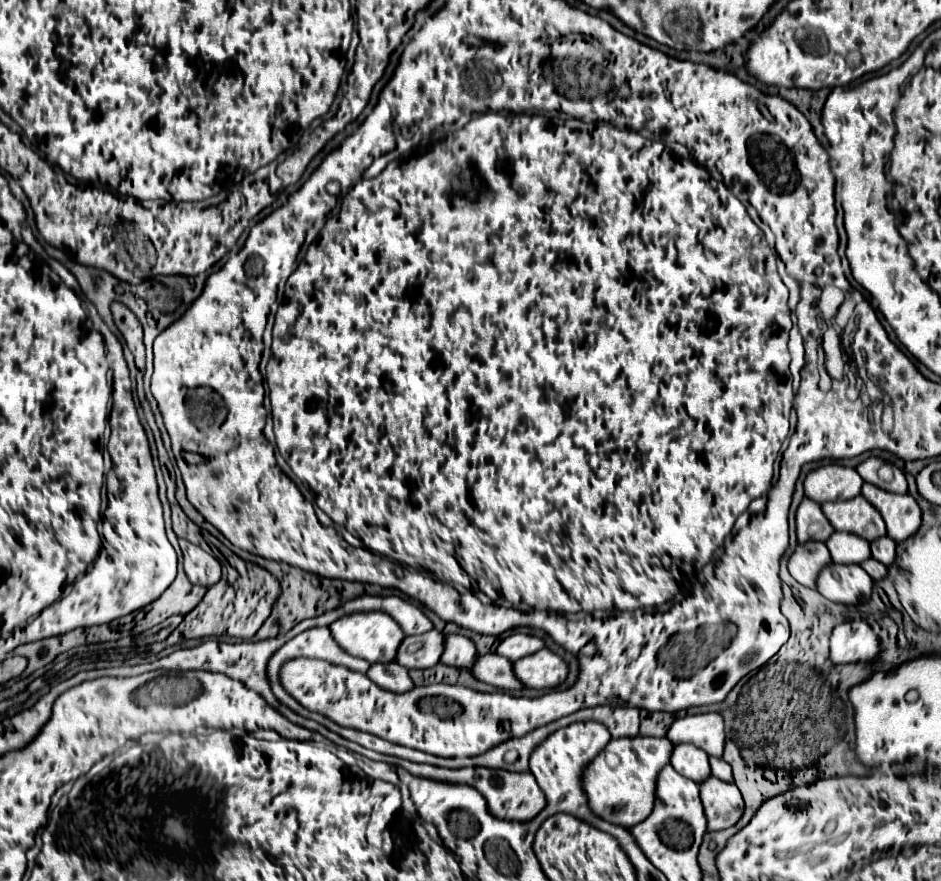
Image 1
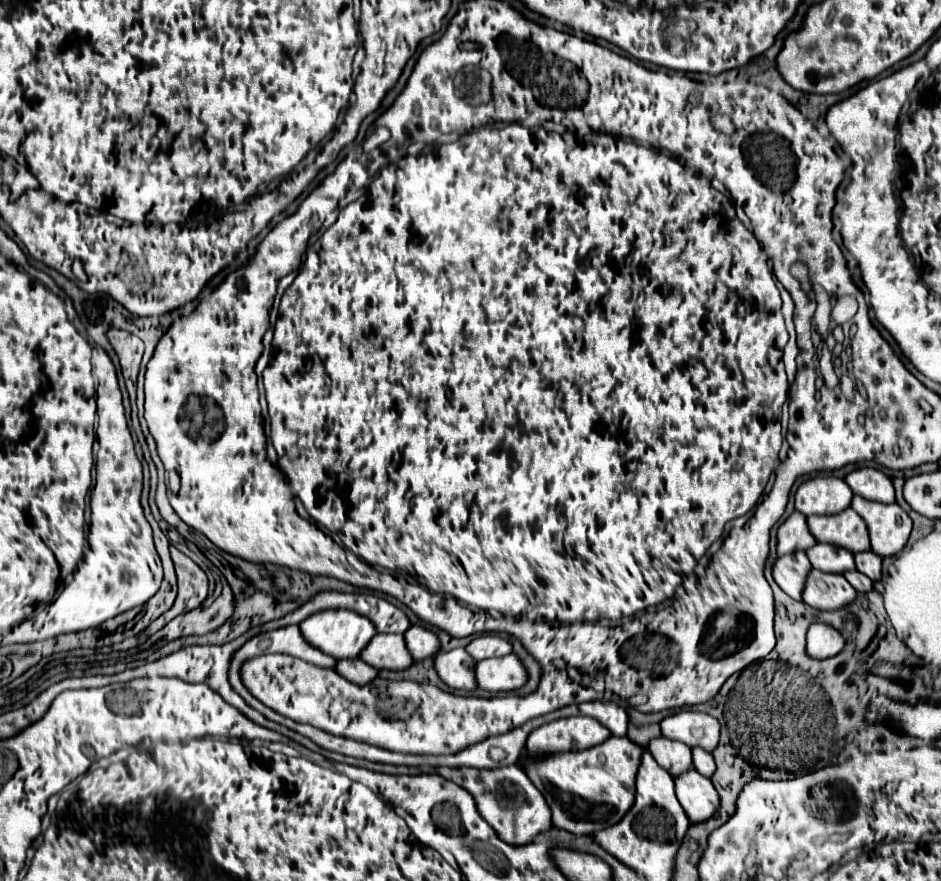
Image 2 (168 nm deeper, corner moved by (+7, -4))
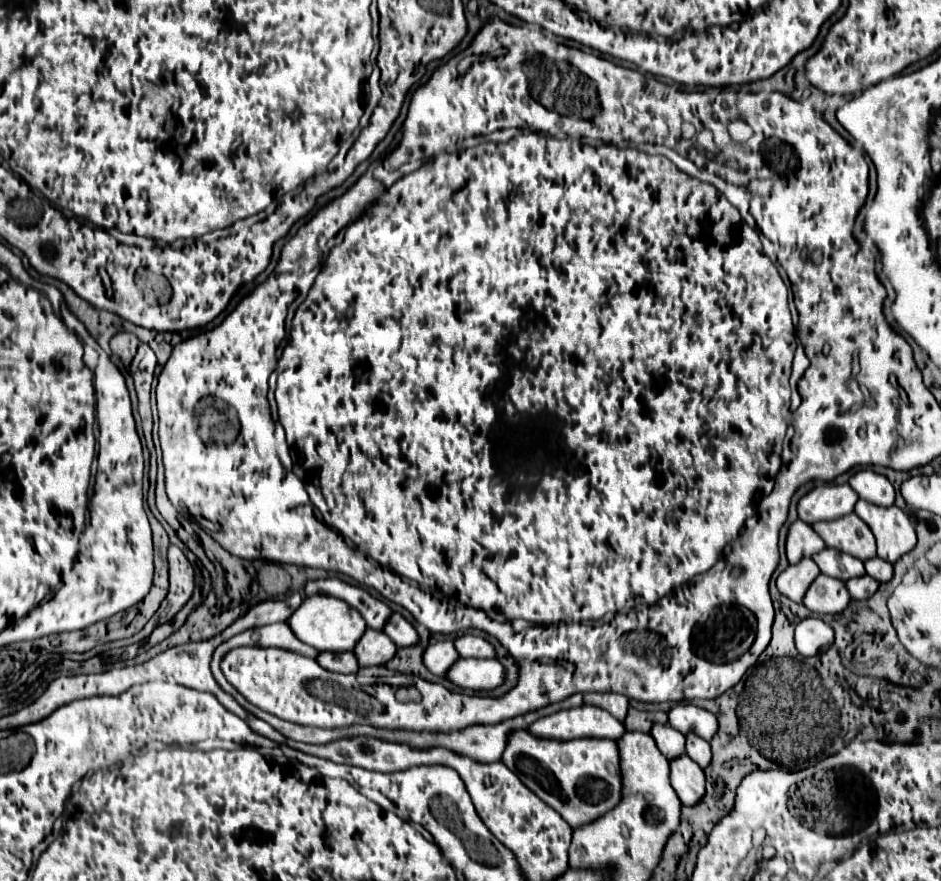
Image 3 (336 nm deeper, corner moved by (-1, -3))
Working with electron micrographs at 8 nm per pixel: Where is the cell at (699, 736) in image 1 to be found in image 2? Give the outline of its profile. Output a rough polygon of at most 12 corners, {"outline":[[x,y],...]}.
{"outline":[[681,710],[661,720],[665,738],[713,752],[719,722]]}

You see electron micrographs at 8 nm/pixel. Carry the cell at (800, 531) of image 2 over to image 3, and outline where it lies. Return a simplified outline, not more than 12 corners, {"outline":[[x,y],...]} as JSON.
{"outline":[[797,519],[787,533],[787,559],[797,563],[825,549],[811,525]]}

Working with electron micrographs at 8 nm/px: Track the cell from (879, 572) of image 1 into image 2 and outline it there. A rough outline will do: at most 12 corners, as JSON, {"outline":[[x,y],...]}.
{"outline":[[859,570],[843,574],[847,582],[859,592],[867,594],[873,588],[871,578]]}

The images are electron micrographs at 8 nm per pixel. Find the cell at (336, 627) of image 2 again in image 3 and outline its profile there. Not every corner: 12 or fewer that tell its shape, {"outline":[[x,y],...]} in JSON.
{"outline":[[329,595],[305,597],[287,621],[319,651],[353,651],[361,613]]}

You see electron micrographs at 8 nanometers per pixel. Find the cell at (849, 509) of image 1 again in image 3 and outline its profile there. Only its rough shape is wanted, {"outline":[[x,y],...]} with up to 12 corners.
{"outline":[[855,515],[813,523],[827,547],[861,561],[877,555],[871,529]]}

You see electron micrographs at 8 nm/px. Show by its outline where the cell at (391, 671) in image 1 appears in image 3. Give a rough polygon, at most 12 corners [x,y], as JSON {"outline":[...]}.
{"outline":[[351,651],[319,653],[317,663],[335,673],[357,673]]}

